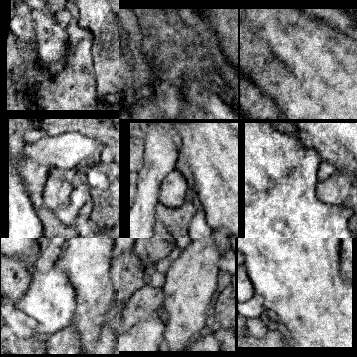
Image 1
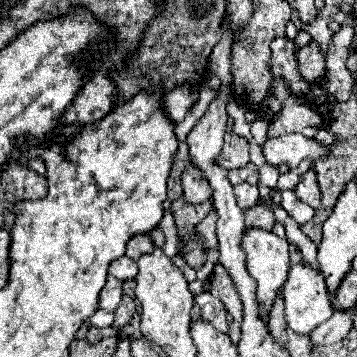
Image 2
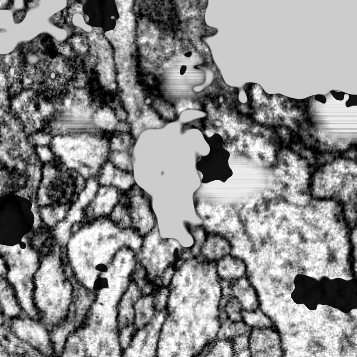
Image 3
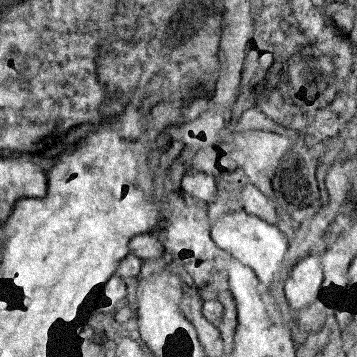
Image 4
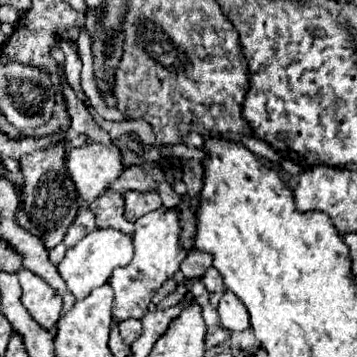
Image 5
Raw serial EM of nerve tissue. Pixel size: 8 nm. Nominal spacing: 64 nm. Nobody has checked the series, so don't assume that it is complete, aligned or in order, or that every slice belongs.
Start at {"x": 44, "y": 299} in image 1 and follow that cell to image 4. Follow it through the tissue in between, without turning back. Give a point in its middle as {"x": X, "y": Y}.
{"x": 302, "y": 285}

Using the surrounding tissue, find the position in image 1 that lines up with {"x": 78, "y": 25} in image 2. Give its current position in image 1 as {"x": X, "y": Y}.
{"x": 279, "y": 34}

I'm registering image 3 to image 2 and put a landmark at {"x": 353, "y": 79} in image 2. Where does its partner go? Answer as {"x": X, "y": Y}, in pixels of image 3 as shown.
{"x": 3, "y": 79}

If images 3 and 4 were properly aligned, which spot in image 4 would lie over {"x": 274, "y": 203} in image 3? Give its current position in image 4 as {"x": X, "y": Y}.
{"x": 82, "y": 203}

